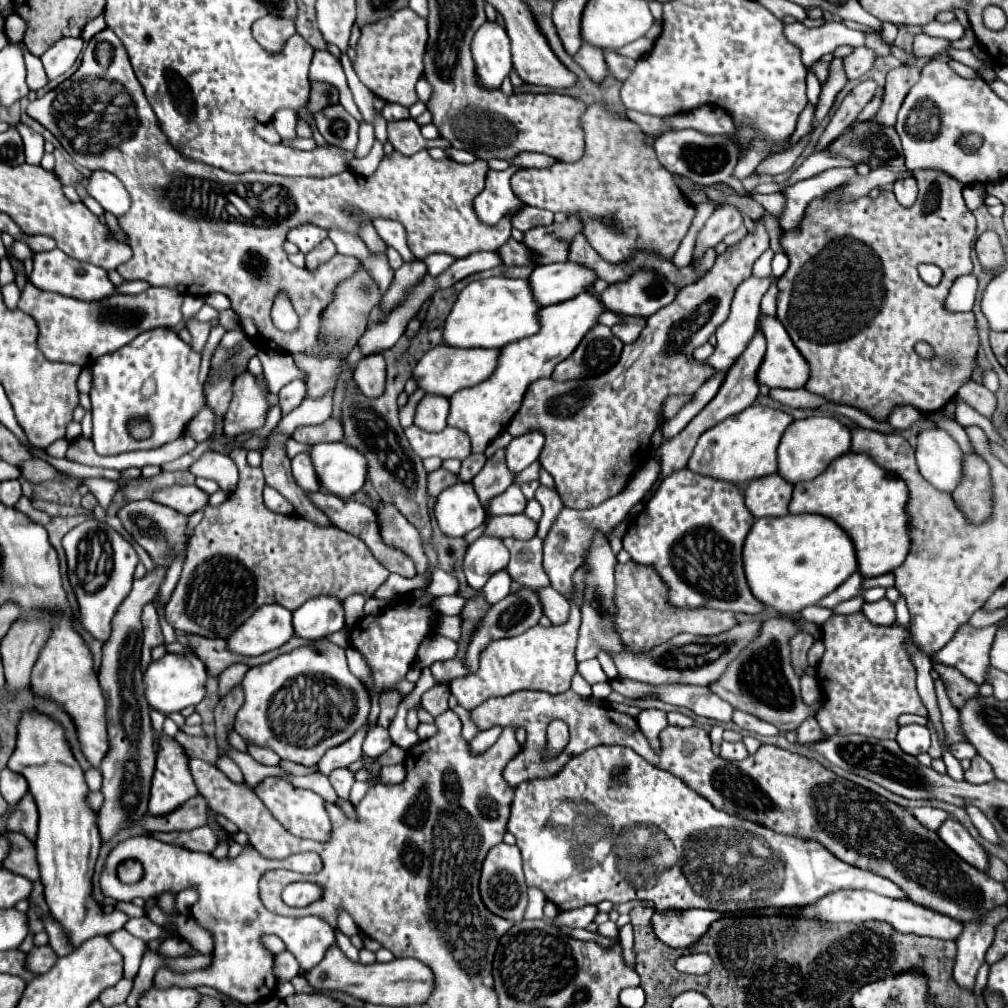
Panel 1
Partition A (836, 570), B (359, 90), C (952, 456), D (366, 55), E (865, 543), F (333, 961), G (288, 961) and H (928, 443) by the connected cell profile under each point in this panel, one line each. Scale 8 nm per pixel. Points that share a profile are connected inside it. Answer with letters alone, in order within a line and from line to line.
A
B
C H
D
E
F
G

